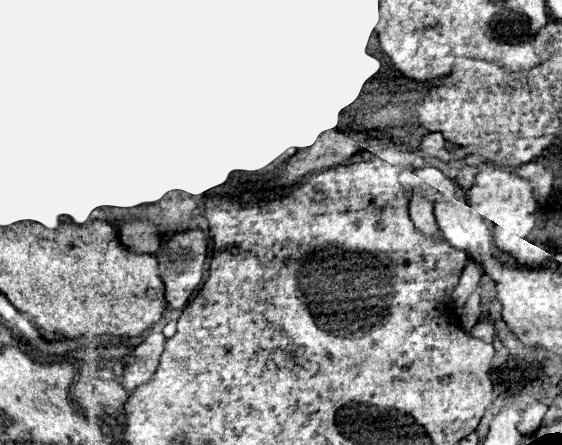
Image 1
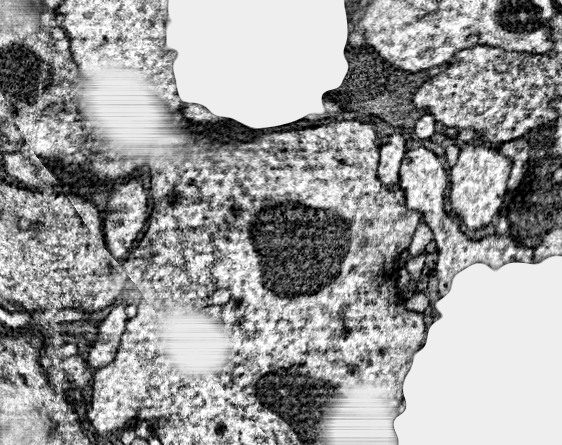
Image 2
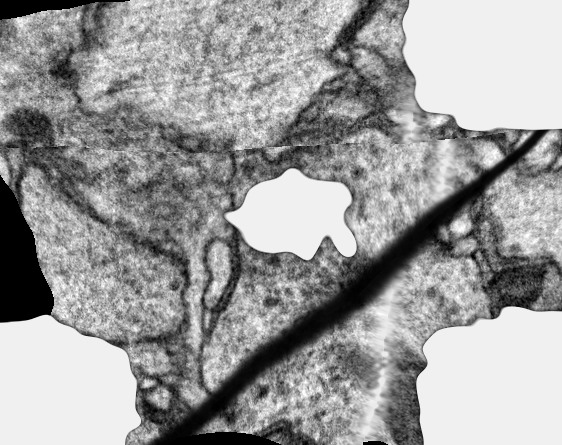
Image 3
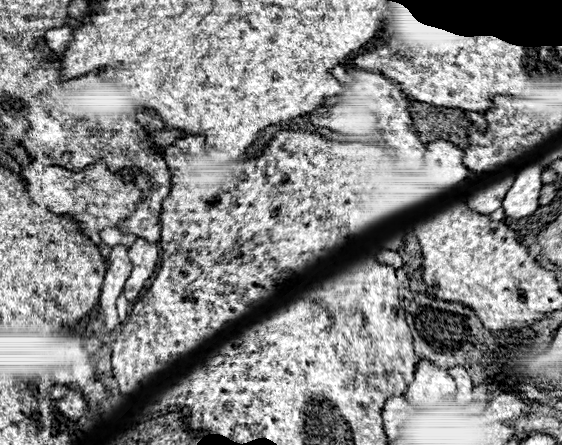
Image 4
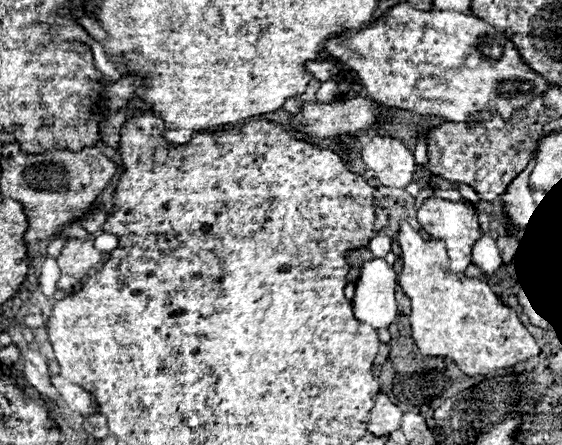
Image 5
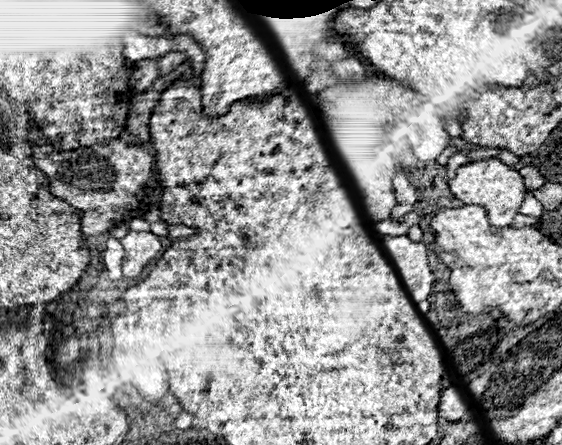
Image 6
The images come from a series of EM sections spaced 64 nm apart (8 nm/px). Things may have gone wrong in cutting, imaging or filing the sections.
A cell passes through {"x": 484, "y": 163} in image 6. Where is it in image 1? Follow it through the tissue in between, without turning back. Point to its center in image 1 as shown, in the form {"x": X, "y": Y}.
{"x": 500, "y": 207}

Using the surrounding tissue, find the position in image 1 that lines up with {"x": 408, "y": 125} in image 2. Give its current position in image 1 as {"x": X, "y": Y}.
{"x": 417, "y": 142}

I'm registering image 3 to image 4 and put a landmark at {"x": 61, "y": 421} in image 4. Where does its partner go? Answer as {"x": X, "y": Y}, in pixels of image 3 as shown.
{"x": 153, "y": 409}

